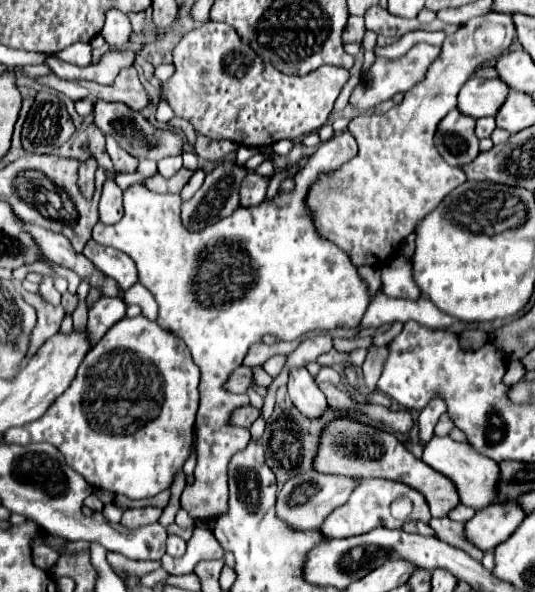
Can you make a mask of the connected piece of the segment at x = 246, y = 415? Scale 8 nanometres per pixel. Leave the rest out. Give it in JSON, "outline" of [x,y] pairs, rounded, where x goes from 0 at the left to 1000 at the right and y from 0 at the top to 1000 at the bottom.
{"outline":[[[454,684],[454,688],[443,688],[432,701],[436,704],[428,711],[436,718],[443,718],[443,721],[469,721],[469,715],[484,704],[484,691],[477,691],[473,684]]]}

